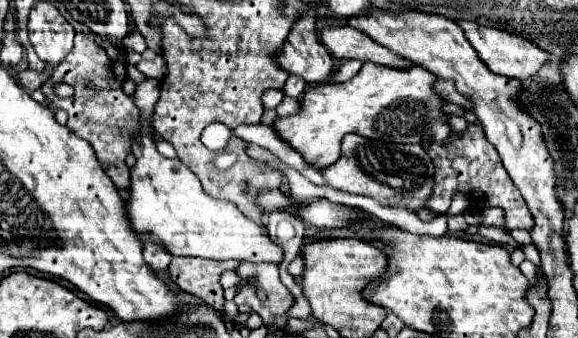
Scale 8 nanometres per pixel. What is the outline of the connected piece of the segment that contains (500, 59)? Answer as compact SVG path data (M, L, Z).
M459 21L459 23L461 23L461 27L465 27L465 35L469 35L469 43L473 43L475 51L481 55L481 61L485 61L485 65L489 69L493 69L493 73L497 73L497 75L529 79L549 61L547 51L539 49L535 43L531 43L515 33L507 33L507 31L493 29L493 27L481 27L473 21Z

